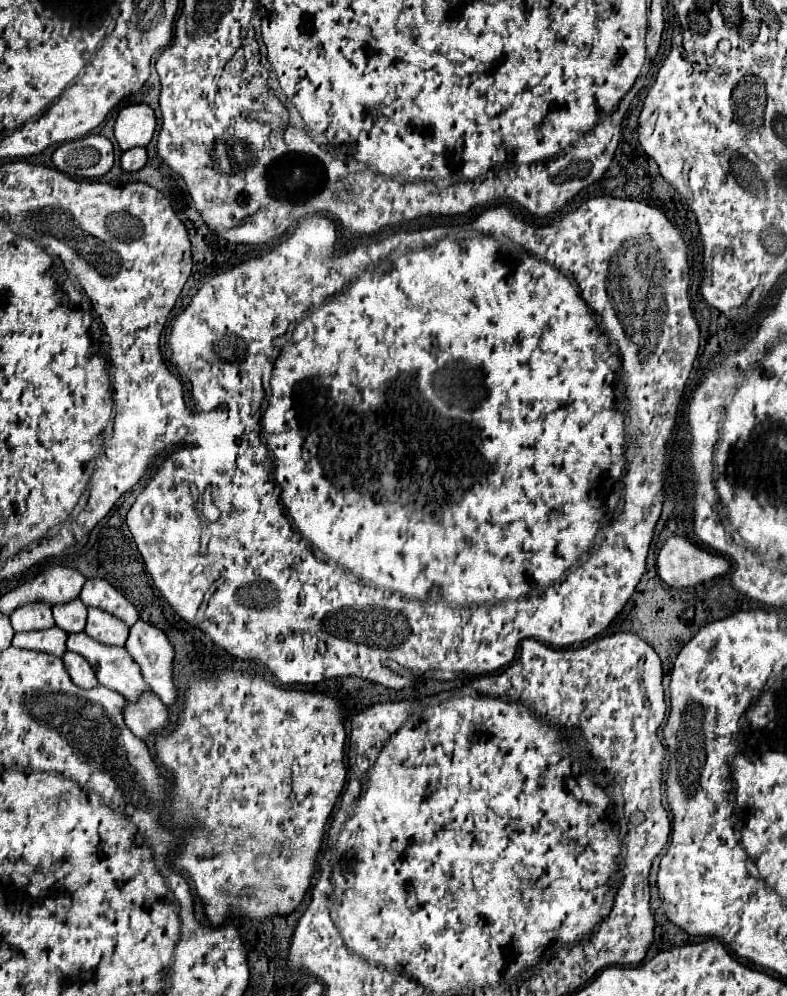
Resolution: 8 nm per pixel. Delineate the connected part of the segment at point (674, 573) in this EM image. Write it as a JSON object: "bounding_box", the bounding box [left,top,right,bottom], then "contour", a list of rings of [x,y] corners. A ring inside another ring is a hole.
{"bounding_box":[656,537,730,587],"contour":[[[670,537],[656,559],[658,575],[670,587],[692,587],[728,573],[730,563],[718,553],[694,545],[686,537]]]}

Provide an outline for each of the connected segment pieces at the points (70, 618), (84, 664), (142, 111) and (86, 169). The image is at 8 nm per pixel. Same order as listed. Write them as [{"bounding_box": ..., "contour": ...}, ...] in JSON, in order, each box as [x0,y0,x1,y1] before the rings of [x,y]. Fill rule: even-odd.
[{"bounding_box":[52,599,86,633],"contour":[[[76,599],[72,603],[64,603],[64,605],[54,605],[52,607],[54,611],[54,619],[56,619],[56,625],[66,631],[66,633],[80,633],[84,631],[86,627],[86,605]]]},{"bounding_box":[62,651,98,689],"contour":[[[68,651],[68,653],[62,657],[62,661],[64,661],[66,671],[70,673],[70,679],[72,679],[78,687],[82,687],[82,689],[92,689],[92,687],[98,685],[96,675],[94,675],[94,669],[90,667],[90,663],[88,663],[84,657],[80,657],[80,655]]]},{"bounding_box":[114,103,156,151],"contour":[[[134,103],[122,107],[116,123],[114,123],[114,137],[122,151],[132,147],[146,147],[156,131],[156,115],[150,105]]]},{"bounding_box":[52,135,114,179],"contour":[[[86,135],[84,139],[62,143],[54,151],[52,163],[68,177],[96,179],[106,175],[114,163],[112,143],[102,135]]]}]

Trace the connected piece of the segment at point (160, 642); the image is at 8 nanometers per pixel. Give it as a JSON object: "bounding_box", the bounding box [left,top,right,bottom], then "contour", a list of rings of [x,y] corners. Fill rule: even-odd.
{"bounding_box":[126,619,178,707],"contour":[[[140,619],[130,627],[126,651],[140,665],[144,681],[162,699],[162,703],[166,707],[174,705],[178,699],[178,689],[174,685],[172,673],[174,649],[166,635],[158,627]]]}

